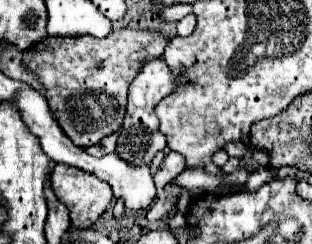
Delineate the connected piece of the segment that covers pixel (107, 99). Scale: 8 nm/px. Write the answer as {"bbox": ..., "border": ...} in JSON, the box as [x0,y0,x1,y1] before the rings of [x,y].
{"bbox":[23,30,167,148],"border":[[[113,30],[107,38],[45,38],[23,52],[23,64],[45,88],[49,110],[59,128],[73,144],[87,148],[121,128],[129,84],[145,60],[163,56],[165,46],[167,40],[161,40],[155,30]]]}

